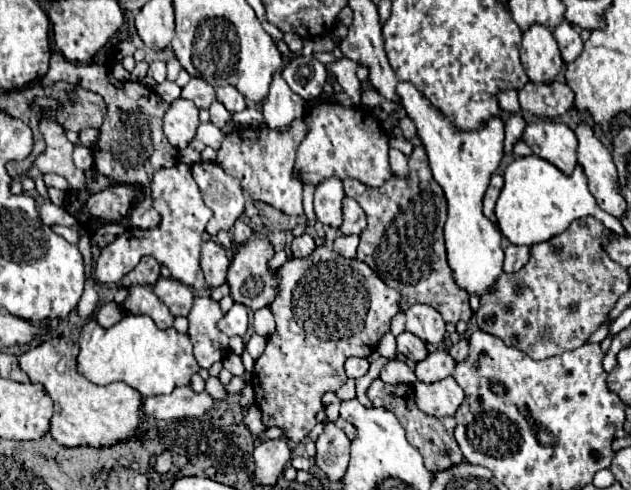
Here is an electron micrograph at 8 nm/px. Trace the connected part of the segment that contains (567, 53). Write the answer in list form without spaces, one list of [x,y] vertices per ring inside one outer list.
[[[561,22],[555,30],[553,30],[555,40],[559,42],[559,50],[561,50],[561,58],[565,62],[573,62],[581,50],[583,50],[583,40],[579,36],[579,32],[569,24],[569,22]]]

